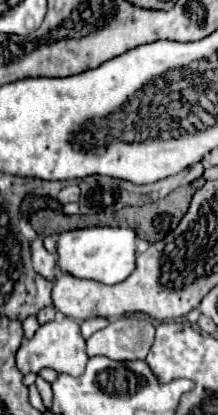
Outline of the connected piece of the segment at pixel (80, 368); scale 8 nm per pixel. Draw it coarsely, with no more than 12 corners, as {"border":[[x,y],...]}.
{"border":[[79,322],[43,324],[17,352],[21,372],[53,368],[81,376],[87,366]]}

